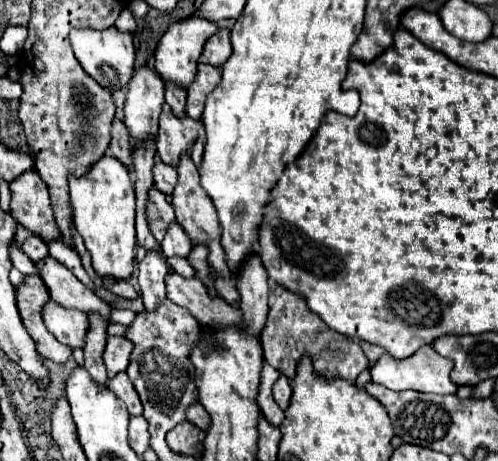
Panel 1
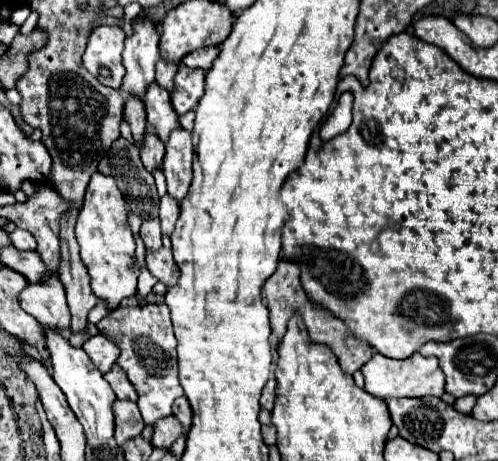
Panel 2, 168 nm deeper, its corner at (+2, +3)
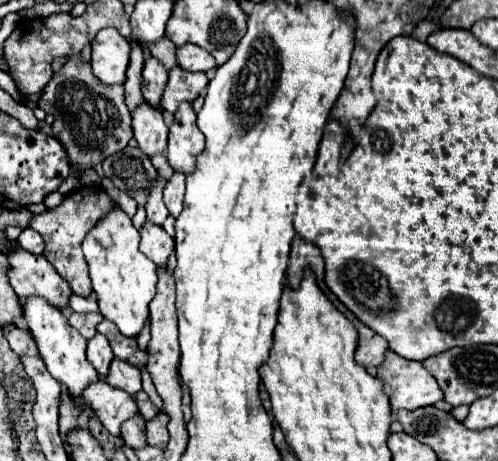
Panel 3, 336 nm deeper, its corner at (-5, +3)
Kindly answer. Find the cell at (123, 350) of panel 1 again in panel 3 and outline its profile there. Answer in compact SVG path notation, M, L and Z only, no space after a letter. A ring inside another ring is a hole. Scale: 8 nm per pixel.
M97 333L93 339L89 339L87 359L89 359L89 363L95 367L95 371L99 371L101 377L107 377L109 365L111 365L111 361L113 361L113 351L111 351L105 335L99 335L99 333Z

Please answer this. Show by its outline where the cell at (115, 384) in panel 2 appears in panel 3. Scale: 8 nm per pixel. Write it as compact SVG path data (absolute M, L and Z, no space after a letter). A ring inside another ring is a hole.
M113 359L111 367L109 367L107 383L111 387L127 391L129 395L135 395L137 391L141 391L141 373L131 363L121 361L121 359Z

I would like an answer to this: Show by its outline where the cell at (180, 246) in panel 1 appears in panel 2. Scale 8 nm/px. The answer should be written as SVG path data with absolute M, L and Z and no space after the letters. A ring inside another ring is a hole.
M164 195L160 199L160 221L162 221L162 233L164 235L168 235L168 237L172 235L178 217L180 217L178 203L170 195Z

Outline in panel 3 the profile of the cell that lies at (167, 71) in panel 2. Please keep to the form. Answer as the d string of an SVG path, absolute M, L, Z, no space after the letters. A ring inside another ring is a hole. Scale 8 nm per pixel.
M165 37L159 43L155 43L155 47L151 47L151 55L157 57L167 69L177 65L177 61L175 61L175 43L171 43Z

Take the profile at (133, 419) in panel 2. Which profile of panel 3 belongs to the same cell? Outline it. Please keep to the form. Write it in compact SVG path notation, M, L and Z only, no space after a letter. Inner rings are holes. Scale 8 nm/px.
M99 379L99 383L93 383L91 387L85 387L83 403L87 403L87 407L95 411L101 425L115 437L119 437L121 423L137 413L135 399L125 391L109 387L103 379Z

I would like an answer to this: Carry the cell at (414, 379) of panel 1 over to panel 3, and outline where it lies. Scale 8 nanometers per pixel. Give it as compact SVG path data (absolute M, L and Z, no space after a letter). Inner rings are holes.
M387 351L385 361L377 369L377 377L385 383L393 413L399 409L415 411L443 399L435 377L419 361L407 361L393 351Z

